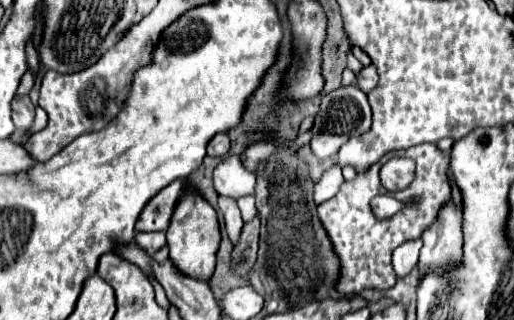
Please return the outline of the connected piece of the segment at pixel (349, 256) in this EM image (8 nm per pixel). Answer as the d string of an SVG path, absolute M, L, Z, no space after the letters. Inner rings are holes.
M422 143L404 151L386 153L386 157L374 163L366 173L356 175L354 181L344 181L340 191L330 201L318 207L318 219L322 221L322 227L326 229L326 235L334 245L334 253L340 259L340 277L334 287L340 295L356 295L364 289L390 289L396 283L396 275L392 275L390 265L390 253L406 241L420 239L424 229L428 229L428 225L436 221L440 209L450 201L448 163L450 159L434 143ZM392 157L408 157L416 163L414 181L406 189L396 193L386 191L378 179L382 163L386 163ZM374 195L392 195L394 199L410 205L400 209L394 217L378 221L370 211L370 199Z

